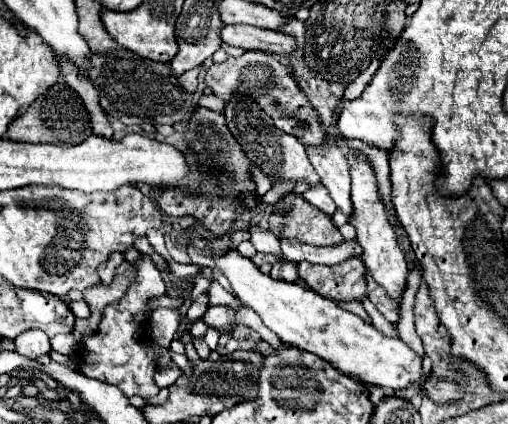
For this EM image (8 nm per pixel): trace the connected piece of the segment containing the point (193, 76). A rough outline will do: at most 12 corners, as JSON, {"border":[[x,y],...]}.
{"border":[[202,66],[181,75],[179,84],[185,91],[195,93],[198,73]]}

